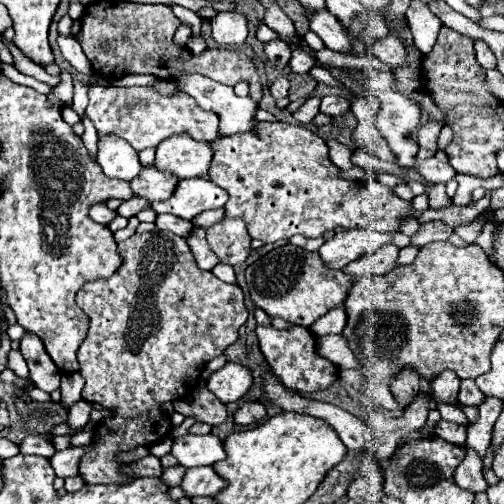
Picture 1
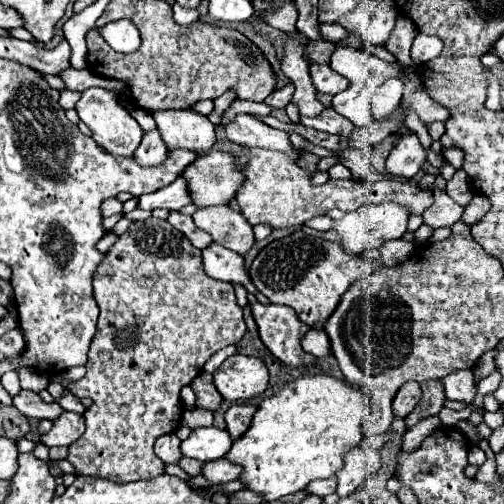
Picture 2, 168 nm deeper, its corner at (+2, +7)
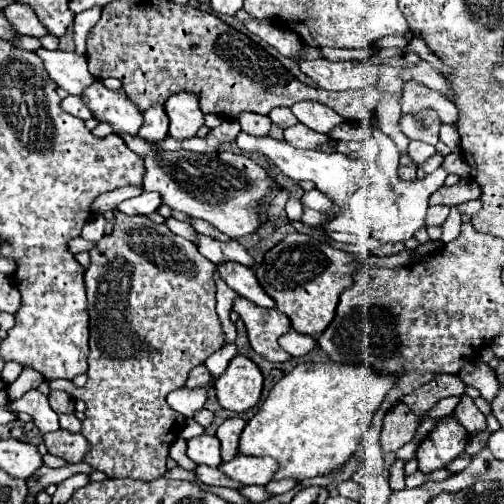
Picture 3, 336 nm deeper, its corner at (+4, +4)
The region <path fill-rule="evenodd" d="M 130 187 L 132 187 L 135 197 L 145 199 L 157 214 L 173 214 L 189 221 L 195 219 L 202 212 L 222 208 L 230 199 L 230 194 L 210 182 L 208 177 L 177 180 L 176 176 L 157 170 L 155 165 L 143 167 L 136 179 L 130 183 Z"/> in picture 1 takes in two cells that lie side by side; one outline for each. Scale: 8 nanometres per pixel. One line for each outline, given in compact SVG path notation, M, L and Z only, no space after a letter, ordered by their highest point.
M156 166L143 167L136 179L132 180L130 187L135 197L145 199L146 203L160 203L161 200L168 200L178 186L176 176L167 172L157 170Z
M208 177L179 180L176 191L168 200L151 204L157 214L173 214L184 220L193 220L202 212L217 210L226 205L230 194L210 182Z

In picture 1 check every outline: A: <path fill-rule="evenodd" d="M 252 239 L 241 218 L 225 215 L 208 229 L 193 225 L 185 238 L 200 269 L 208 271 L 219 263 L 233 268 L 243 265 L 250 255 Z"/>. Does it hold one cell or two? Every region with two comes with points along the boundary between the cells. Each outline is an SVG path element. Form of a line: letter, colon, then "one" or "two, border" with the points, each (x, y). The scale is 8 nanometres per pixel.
A: two, border (206, 229), (205, 239), (219, 262)

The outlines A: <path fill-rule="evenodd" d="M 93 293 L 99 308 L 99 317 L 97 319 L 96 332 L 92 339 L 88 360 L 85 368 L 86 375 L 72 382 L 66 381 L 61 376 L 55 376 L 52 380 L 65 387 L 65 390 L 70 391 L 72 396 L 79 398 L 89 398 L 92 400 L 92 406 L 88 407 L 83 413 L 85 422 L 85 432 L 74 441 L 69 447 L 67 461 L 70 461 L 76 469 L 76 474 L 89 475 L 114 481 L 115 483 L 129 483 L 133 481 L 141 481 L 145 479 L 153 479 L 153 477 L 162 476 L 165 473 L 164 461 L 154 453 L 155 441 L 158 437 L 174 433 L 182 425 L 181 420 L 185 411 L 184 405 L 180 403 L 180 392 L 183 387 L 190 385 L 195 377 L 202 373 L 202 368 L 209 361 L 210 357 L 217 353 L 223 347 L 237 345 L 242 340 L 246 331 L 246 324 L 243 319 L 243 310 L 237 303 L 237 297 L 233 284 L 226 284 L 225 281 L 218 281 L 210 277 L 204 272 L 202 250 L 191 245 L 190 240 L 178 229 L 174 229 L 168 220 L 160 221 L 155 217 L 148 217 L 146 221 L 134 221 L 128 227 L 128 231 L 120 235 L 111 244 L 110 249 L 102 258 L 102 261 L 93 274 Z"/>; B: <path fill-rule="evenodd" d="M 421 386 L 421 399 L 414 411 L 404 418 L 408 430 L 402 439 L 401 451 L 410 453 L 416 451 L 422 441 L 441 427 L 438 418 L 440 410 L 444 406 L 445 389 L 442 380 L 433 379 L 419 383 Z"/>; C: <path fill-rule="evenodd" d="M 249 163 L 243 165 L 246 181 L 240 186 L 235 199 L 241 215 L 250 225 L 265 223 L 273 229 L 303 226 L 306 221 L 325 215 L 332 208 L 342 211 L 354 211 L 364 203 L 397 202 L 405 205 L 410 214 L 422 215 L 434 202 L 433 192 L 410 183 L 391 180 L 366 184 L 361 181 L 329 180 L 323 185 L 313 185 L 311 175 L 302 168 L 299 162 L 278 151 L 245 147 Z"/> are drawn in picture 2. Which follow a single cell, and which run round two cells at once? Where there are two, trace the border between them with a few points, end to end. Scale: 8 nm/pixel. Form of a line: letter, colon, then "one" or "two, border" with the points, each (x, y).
A: one
B: two, border (437, 416), (431, 415), (422, 418), (408, 428)
C: one

